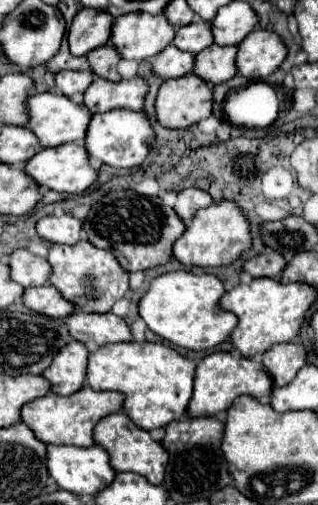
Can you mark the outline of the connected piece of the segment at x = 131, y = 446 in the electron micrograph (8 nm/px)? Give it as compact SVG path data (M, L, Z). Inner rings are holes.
M124 412L104 416L94 428L94 442L108 452L110 464L116 472L136 472L140 476L146 476L146 480L152 484L162 484L168 464L168 452L164 452L162 444L152 440L150 434L138 428Z

